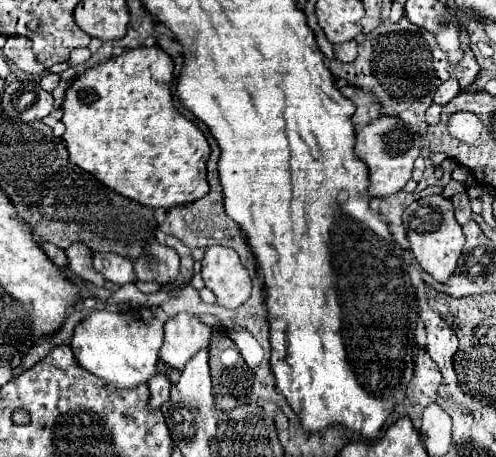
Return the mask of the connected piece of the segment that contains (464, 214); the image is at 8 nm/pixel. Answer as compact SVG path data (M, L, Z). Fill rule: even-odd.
M467 192L455 194L451 200L453 200L453 206L455 206L457 222L459 222L461 226L465 226L469 220L473 220L473 210L471 210L471 202L469 202Z

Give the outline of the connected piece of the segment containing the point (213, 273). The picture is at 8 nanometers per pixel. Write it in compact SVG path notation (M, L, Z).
M209 246L205 250L205 258L203 258L201 264L203 264L203 270L201 270L203 282L215 294L219 306L235 310L251 296L251 278L249 278L247 270L243 268L243 264L241 264L241 260L239 260L239 256L237 256L237 252L233 248Z

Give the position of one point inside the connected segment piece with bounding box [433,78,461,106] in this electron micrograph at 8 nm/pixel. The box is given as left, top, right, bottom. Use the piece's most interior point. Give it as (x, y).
(449, 88)

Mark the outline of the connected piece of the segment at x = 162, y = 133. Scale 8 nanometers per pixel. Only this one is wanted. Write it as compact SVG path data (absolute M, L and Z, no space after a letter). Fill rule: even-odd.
M151 46L151 48L133 48L133 50L125 50L121 56L109 58L107 62L101 62L97 66L93 66L89 72L85 72L83 76L79 76L69 88L67 88L67 96L63 102L63 122L67 126L63 140L67 144L67 152L69 152L69 160L73 164L77 164L81 170L93 174L101 184L105 184L107 188L111 188L113 192L131 198L133 202L139 202L141 206L149 206L149 208L175 208L181 204L189 204L195 202L199 198L203 198L209 192L209 184L207 184L207 170L205 170L205 162L209 156L209 144L203 136L203 132L187 118L183 118L175 106L173 106L173 96L171 96L171 80L173 80L173 60L169 54L165 54L159 46Z

